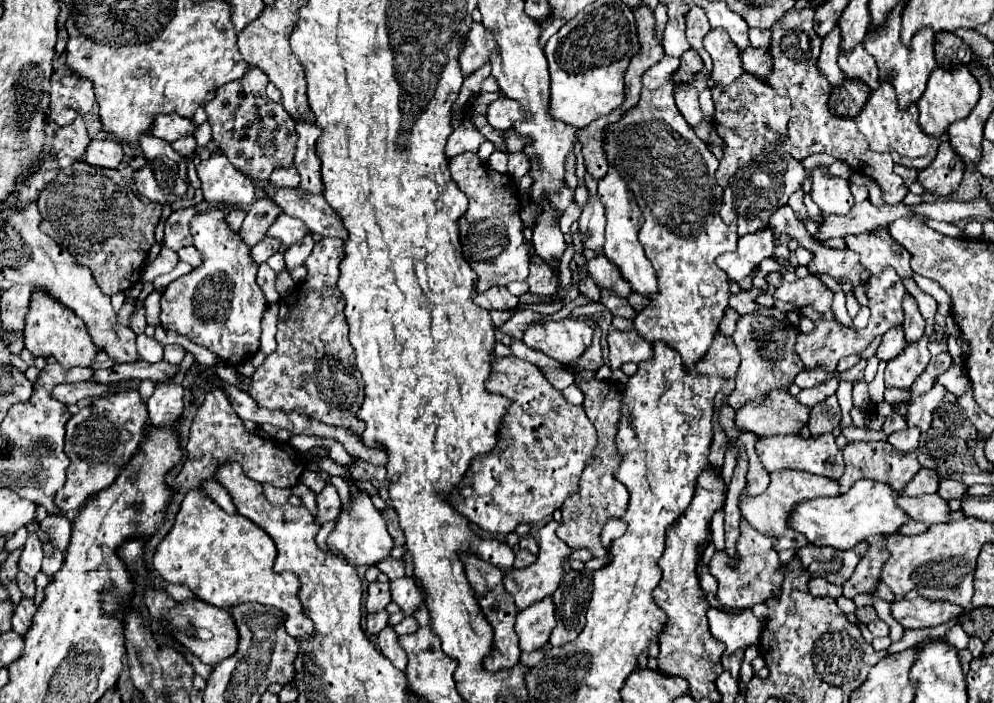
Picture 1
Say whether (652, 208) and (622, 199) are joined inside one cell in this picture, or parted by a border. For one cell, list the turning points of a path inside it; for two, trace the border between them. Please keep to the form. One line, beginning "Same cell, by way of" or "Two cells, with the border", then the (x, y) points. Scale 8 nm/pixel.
Two cells, with the border (610, 164), (613, 164), (619, 170), (619, 173), (622, 173), (628, 188), (636, 195), (644, 217), (643, 226), (638, 234), (640, 244), (643, 247)

